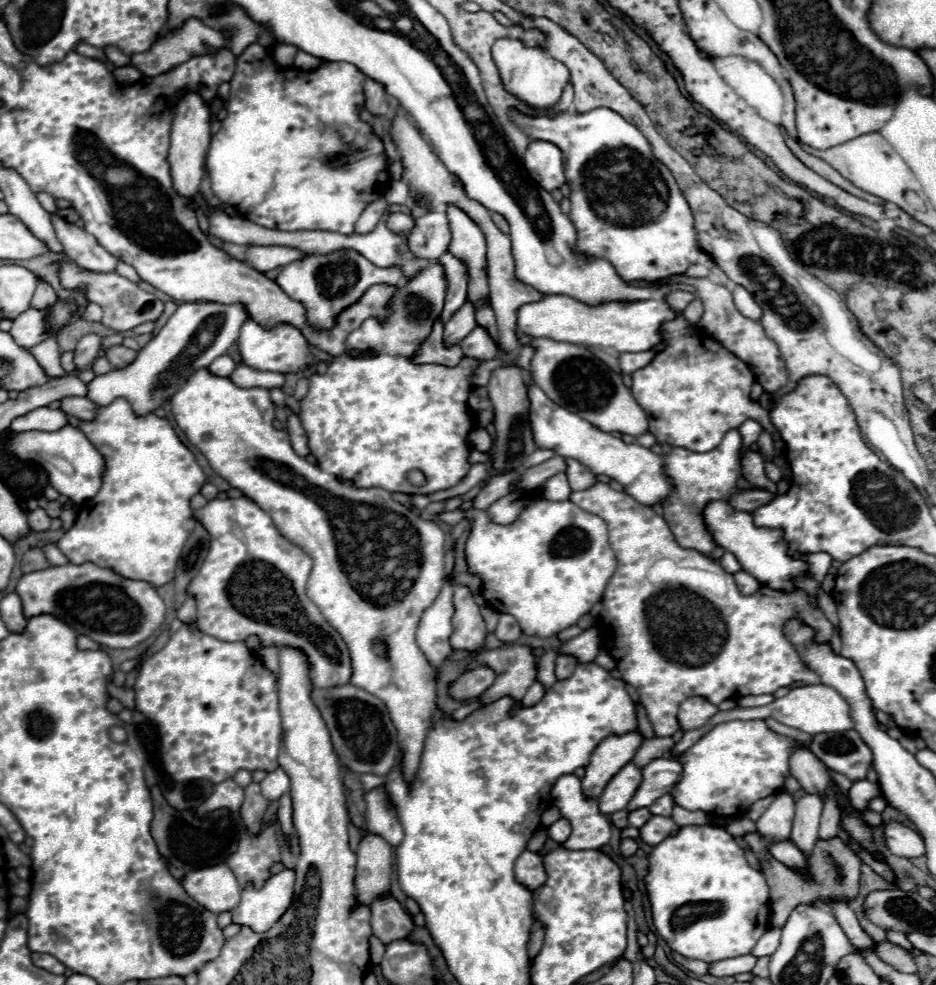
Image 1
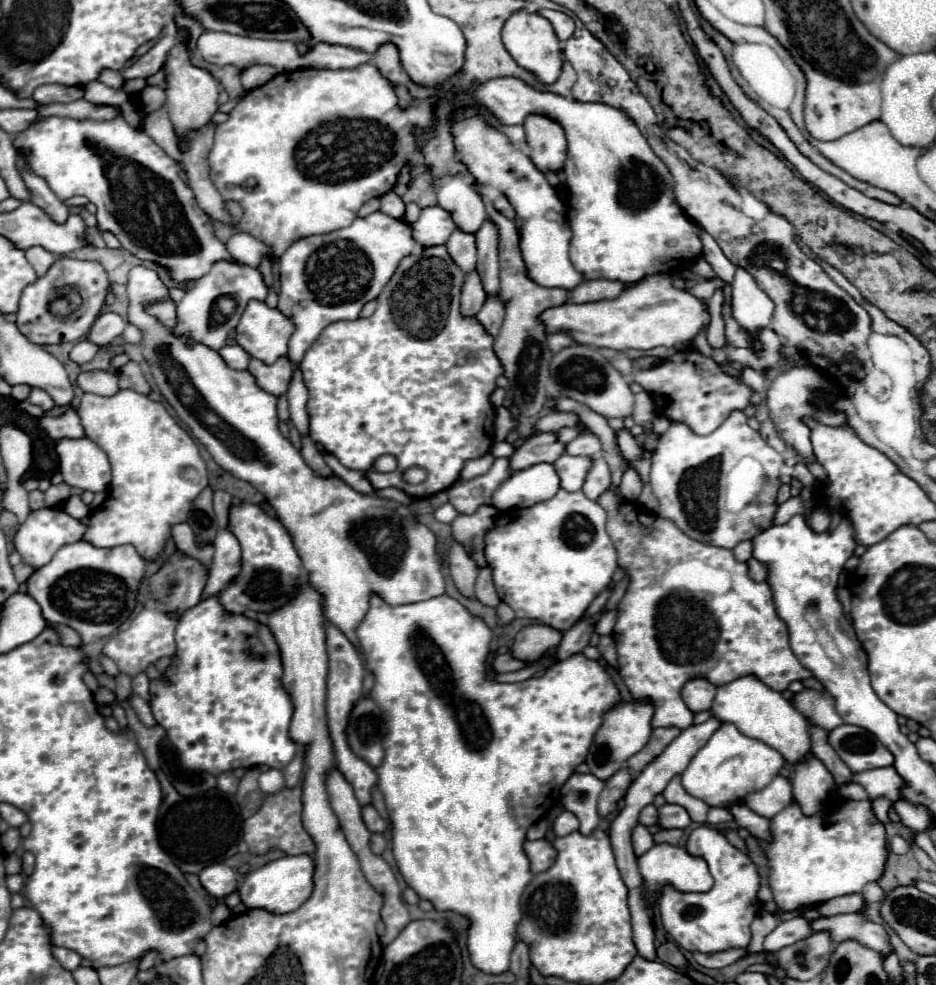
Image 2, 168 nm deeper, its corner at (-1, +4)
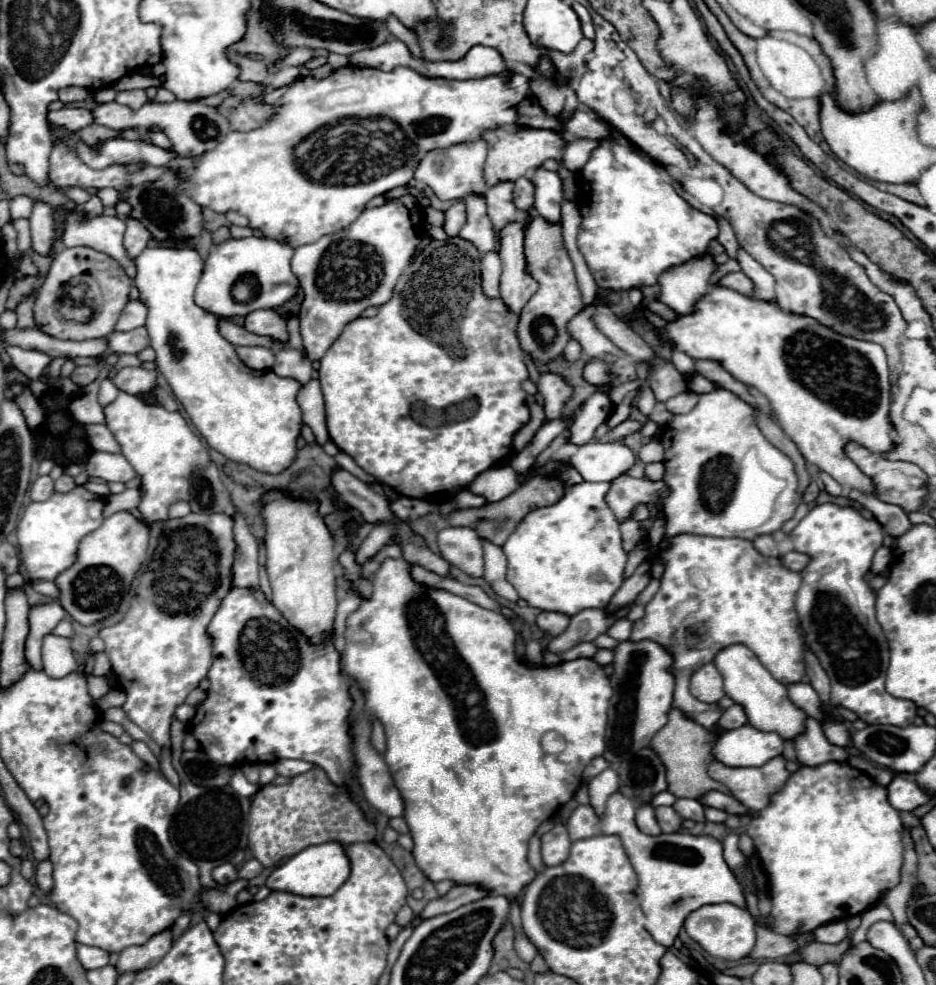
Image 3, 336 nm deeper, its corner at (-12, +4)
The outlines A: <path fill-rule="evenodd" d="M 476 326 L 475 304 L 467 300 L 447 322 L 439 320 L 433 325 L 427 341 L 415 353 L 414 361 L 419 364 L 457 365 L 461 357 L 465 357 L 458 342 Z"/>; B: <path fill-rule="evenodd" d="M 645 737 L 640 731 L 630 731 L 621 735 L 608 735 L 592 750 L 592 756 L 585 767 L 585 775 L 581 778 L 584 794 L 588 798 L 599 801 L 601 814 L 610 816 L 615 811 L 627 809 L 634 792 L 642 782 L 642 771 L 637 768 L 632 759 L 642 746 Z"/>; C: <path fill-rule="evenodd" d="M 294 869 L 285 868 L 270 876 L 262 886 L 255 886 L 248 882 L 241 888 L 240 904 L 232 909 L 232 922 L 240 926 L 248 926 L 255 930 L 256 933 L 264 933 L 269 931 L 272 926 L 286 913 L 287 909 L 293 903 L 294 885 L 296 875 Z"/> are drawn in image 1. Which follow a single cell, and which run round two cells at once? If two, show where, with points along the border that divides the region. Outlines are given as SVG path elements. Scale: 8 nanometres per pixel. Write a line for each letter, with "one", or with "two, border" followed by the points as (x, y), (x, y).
A: two, border (445, 322), (443, 340), (448, 344), (457, 343)
B: two, border (631, 762), (628, 762), (605, 785), (597, 800)
C: one

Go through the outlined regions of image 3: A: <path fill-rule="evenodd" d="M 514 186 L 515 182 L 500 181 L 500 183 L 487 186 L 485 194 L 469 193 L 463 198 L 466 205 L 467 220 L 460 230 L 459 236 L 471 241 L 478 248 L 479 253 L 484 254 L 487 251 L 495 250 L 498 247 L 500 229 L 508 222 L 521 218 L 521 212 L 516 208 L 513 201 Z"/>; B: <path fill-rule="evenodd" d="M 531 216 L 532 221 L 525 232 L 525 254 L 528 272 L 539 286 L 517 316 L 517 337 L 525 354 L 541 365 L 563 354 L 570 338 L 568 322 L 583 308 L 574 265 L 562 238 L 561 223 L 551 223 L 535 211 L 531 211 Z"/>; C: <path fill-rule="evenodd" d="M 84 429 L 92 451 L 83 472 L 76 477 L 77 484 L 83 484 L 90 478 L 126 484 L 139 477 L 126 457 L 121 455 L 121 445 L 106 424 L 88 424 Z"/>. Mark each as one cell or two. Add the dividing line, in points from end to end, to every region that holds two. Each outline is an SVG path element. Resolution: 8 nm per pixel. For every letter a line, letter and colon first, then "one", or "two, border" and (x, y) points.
A: two, border (485, 194), (487, 216), (493, 226), (497, 239)
B: one
C: two, border (92, 451), (98, 450), (120, 454)

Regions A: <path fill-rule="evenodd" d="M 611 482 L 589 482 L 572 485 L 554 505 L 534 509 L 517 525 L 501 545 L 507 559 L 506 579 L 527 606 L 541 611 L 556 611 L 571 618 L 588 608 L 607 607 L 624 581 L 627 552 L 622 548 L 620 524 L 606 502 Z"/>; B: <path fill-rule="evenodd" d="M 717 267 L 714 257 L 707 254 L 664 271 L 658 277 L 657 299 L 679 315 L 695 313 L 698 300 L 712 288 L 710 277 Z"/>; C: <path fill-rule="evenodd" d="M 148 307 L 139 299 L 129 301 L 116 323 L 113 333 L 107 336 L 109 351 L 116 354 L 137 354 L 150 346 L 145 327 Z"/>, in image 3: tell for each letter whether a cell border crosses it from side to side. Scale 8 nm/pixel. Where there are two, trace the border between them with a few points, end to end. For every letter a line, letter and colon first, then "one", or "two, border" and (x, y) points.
A: one
B: one
C: two, border (144, 326), (137, 326), (125, 331), (115, 330)

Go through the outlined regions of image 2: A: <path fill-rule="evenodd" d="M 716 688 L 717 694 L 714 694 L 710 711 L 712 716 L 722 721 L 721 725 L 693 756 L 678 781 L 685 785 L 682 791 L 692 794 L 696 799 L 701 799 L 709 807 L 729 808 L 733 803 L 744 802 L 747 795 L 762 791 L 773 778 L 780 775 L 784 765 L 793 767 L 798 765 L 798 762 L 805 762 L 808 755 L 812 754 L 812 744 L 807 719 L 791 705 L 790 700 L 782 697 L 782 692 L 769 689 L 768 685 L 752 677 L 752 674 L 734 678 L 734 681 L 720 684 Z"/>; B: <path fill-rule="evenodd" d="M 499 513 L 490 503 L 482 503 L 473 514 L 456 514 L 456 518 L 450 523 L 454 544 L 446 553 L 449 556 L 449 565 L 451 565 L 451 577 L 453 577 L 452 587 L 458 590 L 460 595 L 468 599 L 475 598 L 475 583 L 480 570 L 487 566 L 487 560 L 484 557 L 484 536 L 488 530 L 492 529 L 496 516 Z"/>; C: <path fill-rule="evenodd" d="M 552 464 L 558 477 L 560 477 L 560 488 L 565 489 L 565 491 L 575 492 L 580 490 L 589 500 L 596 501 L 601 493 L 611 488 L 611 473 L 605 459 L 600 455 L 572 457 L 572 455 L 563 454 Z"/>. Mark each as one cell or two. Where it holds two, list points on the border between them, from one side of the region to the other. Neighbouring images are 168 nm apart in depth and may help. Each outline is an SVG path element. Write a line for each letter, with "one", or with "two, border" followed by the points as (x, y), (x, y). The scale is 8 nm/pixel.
A: two, border (722, 722), (732, 723), (746, 736), (757, 738), (772, 746), (781, 755), (785, 764)
B: two, border (454, 542), (458, 542), (463, 547), (480, 569)
C: two, border (594, 457), (584, 476), (581, 489)

